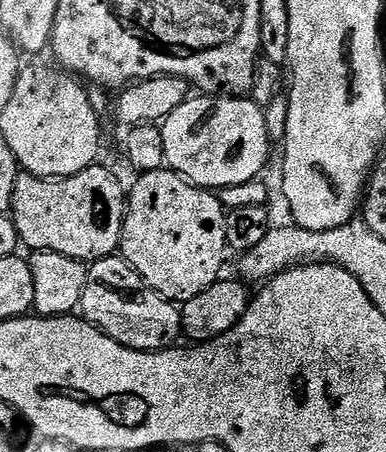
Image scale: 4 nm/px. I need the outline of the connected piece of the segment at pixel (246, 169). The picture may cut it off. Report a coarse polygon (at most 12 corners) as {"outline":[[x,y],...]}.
{"outline":[[187,98],[161,121],[167,165],[207,190],[259,179],[253,98]]}

